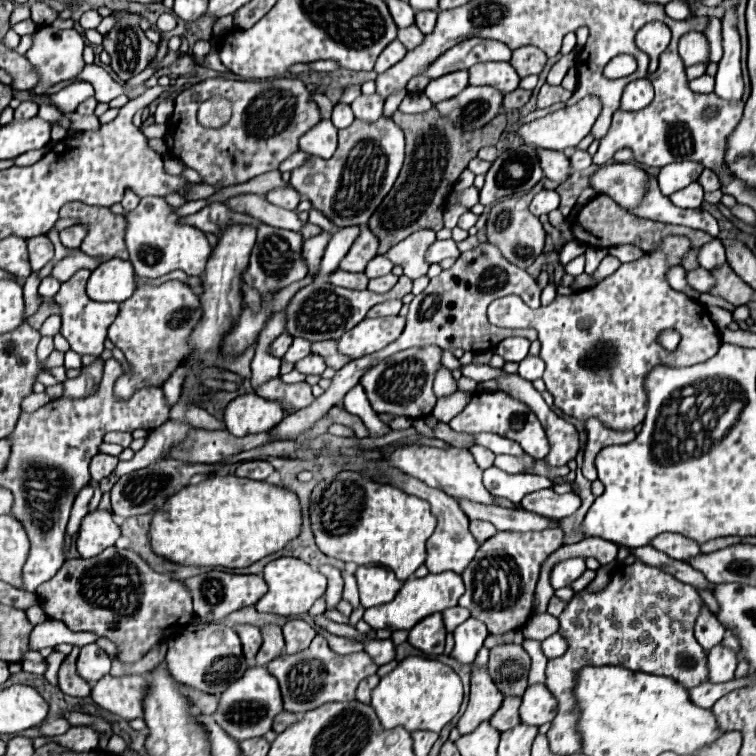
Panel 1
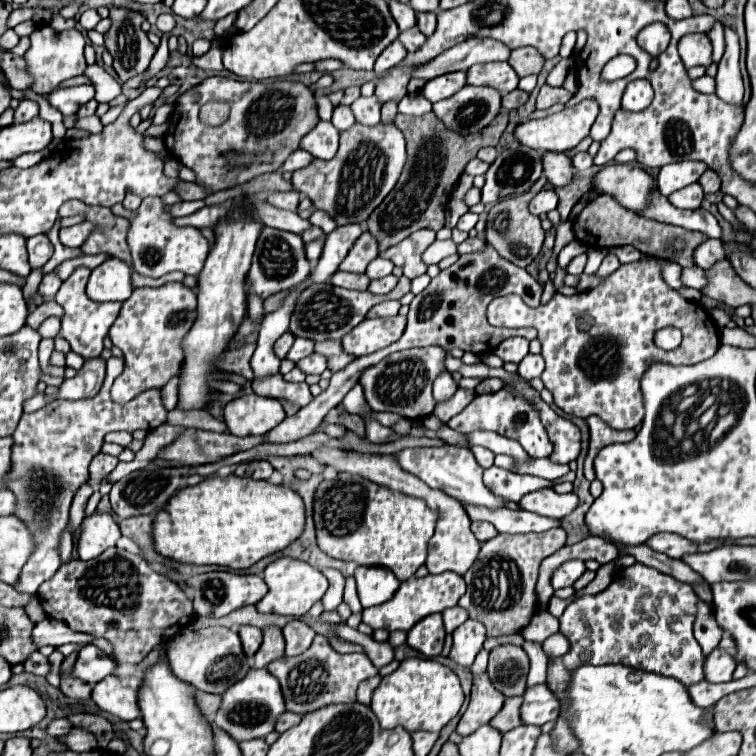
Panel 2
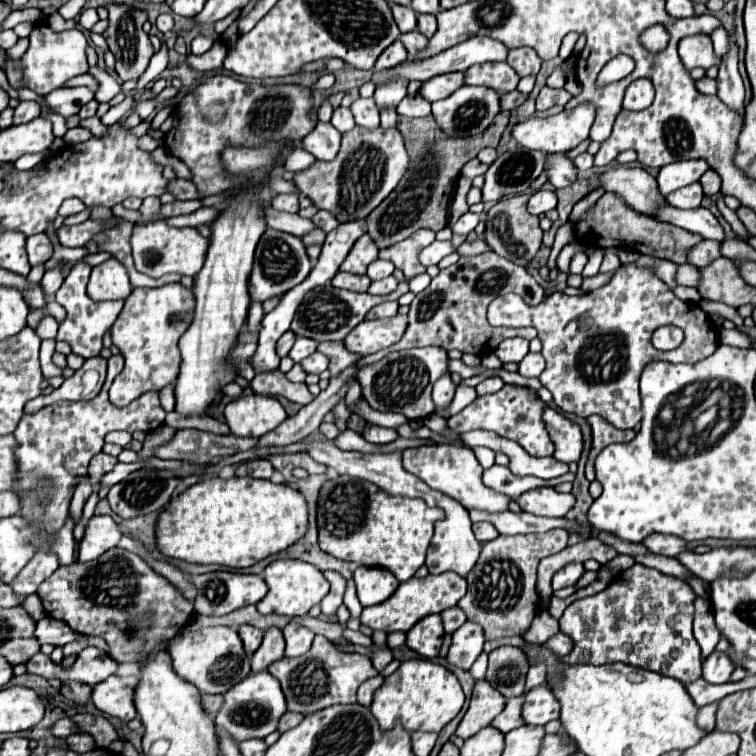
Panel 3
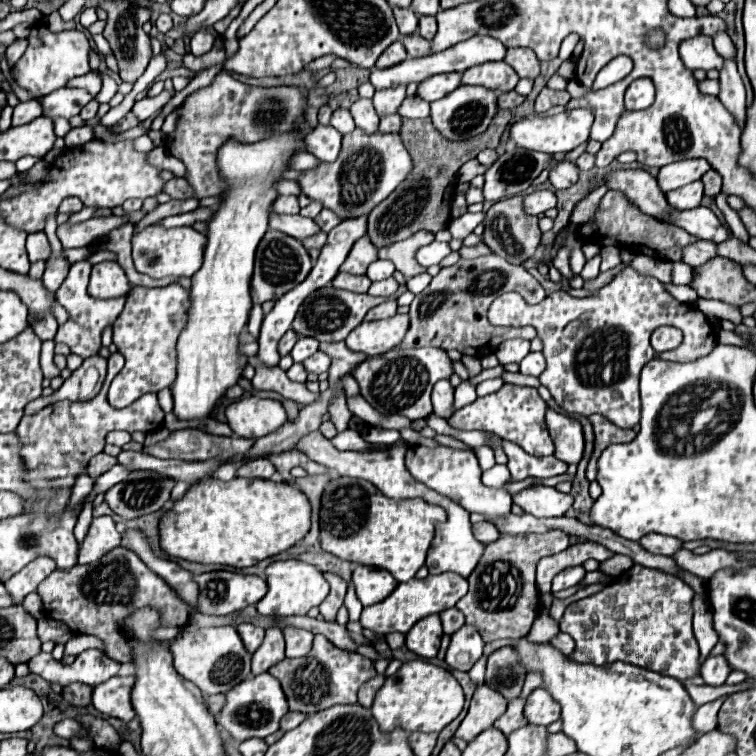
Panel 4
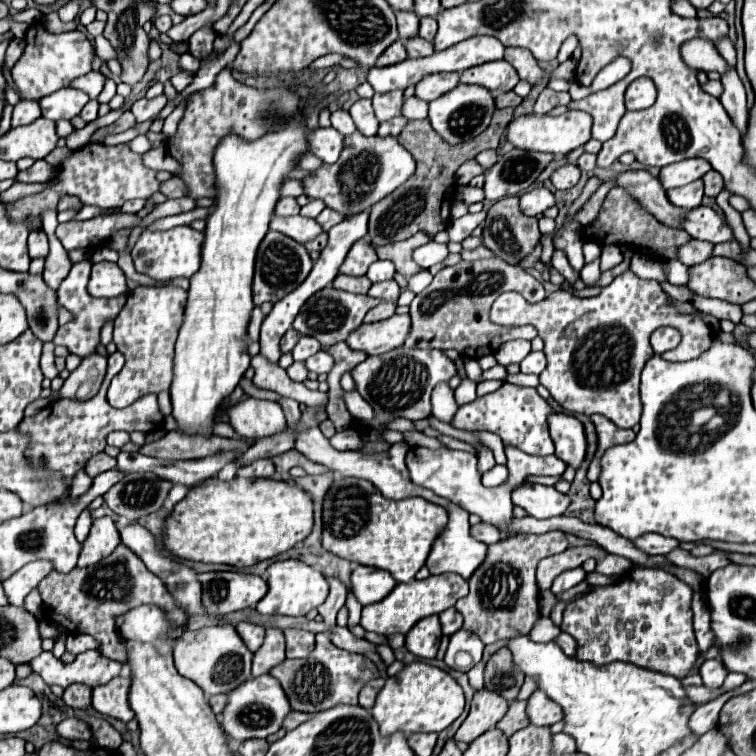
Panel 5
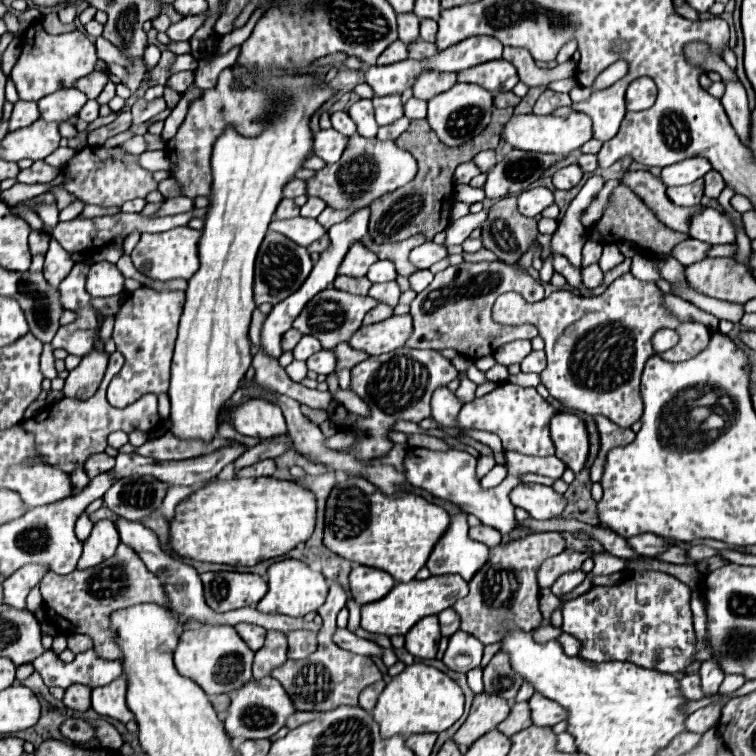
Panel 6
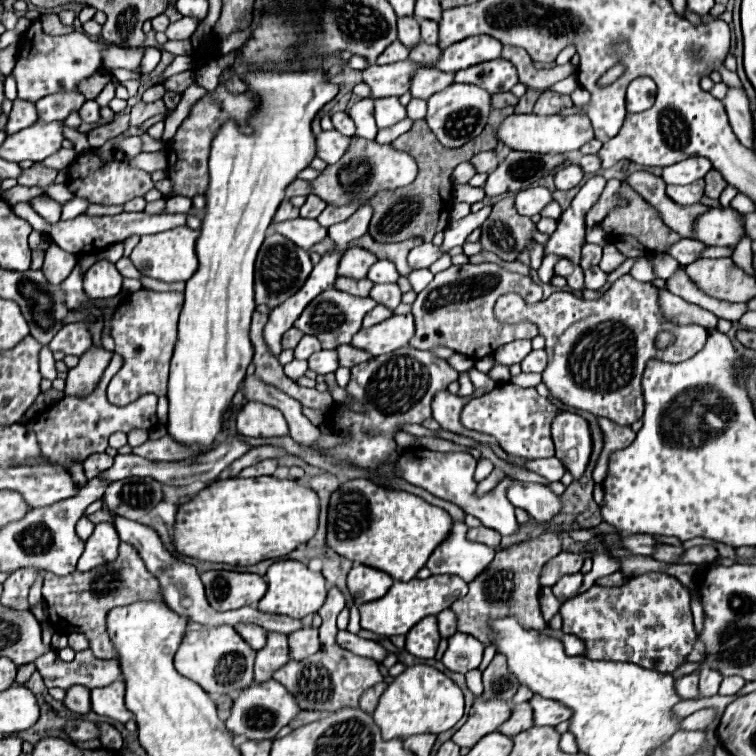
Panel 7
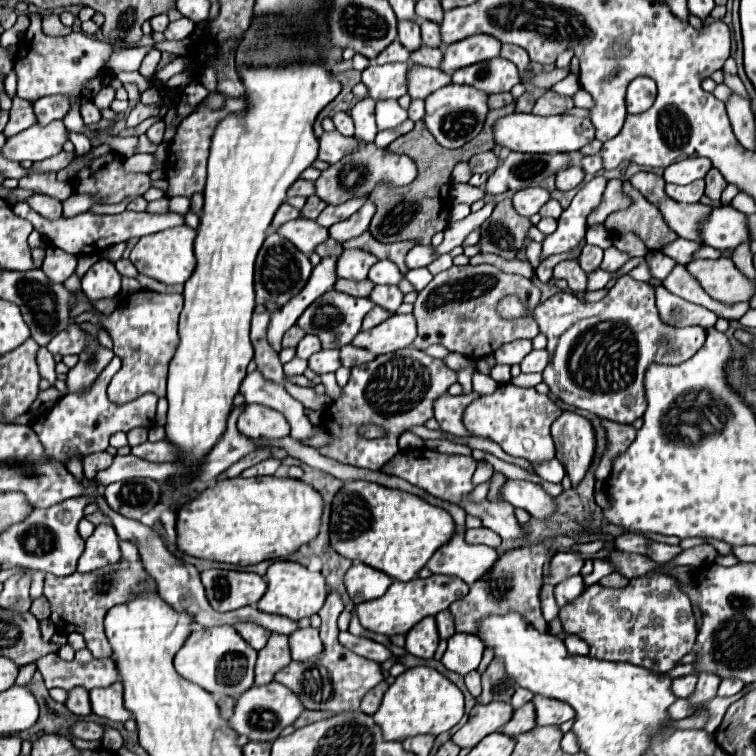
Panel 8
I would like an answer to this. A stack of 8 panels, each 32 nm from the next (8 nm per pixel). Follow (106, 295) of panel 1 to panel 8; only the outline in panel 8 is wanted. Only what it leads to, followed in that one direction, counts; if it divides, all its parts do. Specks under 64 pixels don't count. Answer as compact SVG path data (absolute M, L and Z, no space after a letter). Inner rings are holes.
M110 260L96 262L82 278L82 292L90 300L112 298L120 292L120 274Z

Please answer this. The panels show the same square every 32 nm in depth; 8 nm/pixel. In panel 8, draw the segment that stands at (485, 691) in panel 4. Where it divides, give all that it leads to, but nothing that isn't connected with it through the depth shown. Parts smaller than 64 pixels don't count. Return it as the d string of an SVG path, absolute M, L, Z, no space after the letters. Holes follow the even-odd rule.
M476 704L468 722L452 736L452 742L460 748L474 748L484 736L498 732L508 720L512 720L512 712L514 708L510 704Z

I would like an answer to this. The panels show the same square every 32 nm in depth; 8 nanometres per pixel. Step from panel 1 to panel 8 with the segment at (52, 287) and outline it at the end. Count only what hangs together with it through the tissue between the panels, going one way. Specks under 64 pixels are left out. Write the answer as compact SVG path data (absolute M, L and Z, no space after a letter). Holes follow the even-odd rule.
M50 246L46 250L42 270L52 282L64 282L64 280L68 280L68 276L74 274L76 260L78 260L78 256L68 256L66 252L60 252L58 248Z

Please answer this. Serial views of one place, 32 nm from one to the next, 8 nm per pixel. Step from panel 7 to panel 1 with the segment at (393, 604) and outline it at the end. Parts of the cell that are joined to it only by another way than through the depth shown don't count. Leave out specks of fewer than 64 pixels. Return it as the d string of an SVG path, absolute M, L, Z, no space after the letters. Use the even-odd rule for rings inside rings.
M442 572L440 576L424 576L424 578L408 578L402 588L398 590L396 598L392 602L372 606L364 610L364 622L370 624L374 630L410 630L414 624L424 620L430 614L444 612L446 608L452 608L458 604L458 598L464 594L464 582L460 574L454 572Z

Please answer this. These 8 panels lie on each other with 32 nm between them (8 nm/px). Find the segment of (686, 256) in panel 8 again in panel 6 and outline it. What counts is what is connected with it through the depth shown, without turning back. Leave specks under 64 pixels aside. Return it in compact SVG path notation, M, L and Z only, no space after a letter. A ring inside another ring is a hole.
M684 240L682 244L676 244L676 248L672 248L672 256L688 266L688 264L694 264L694 262L700 262L702 258L706 258L706 252L710 250L710 244L700 244L700 240Z

